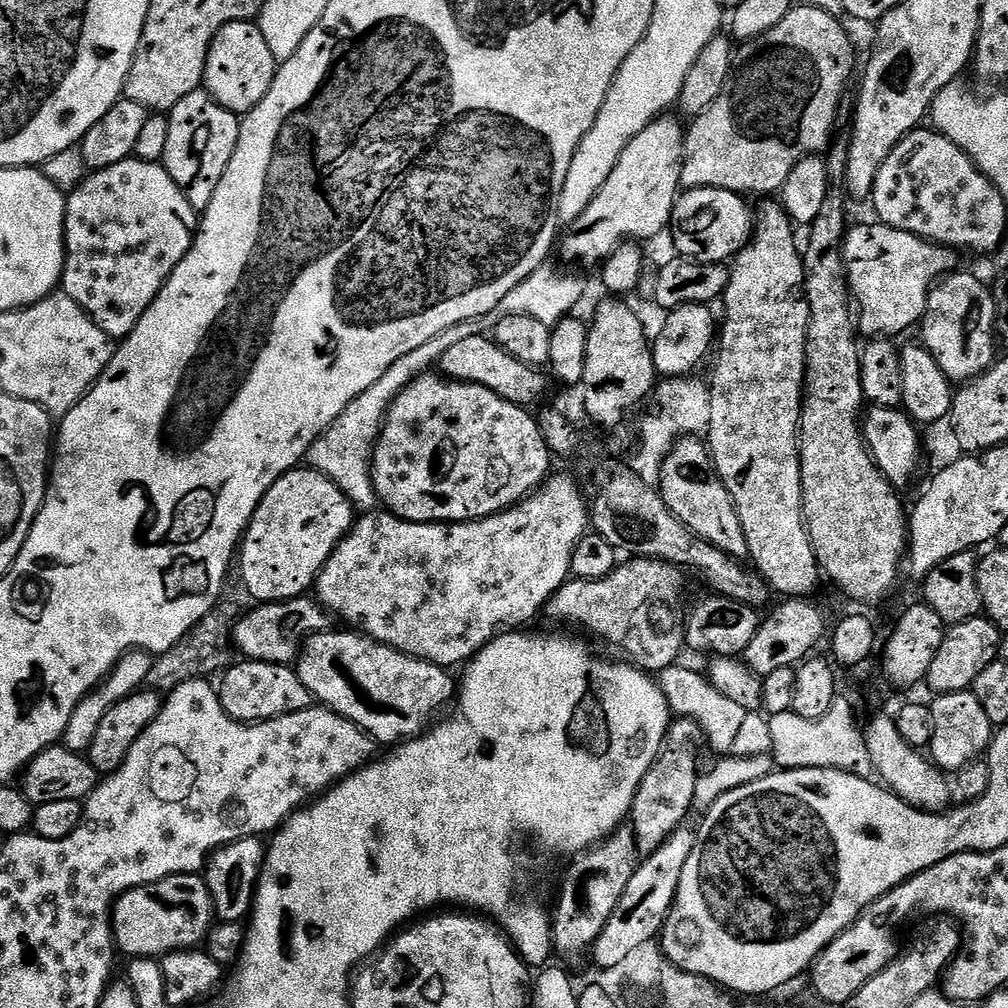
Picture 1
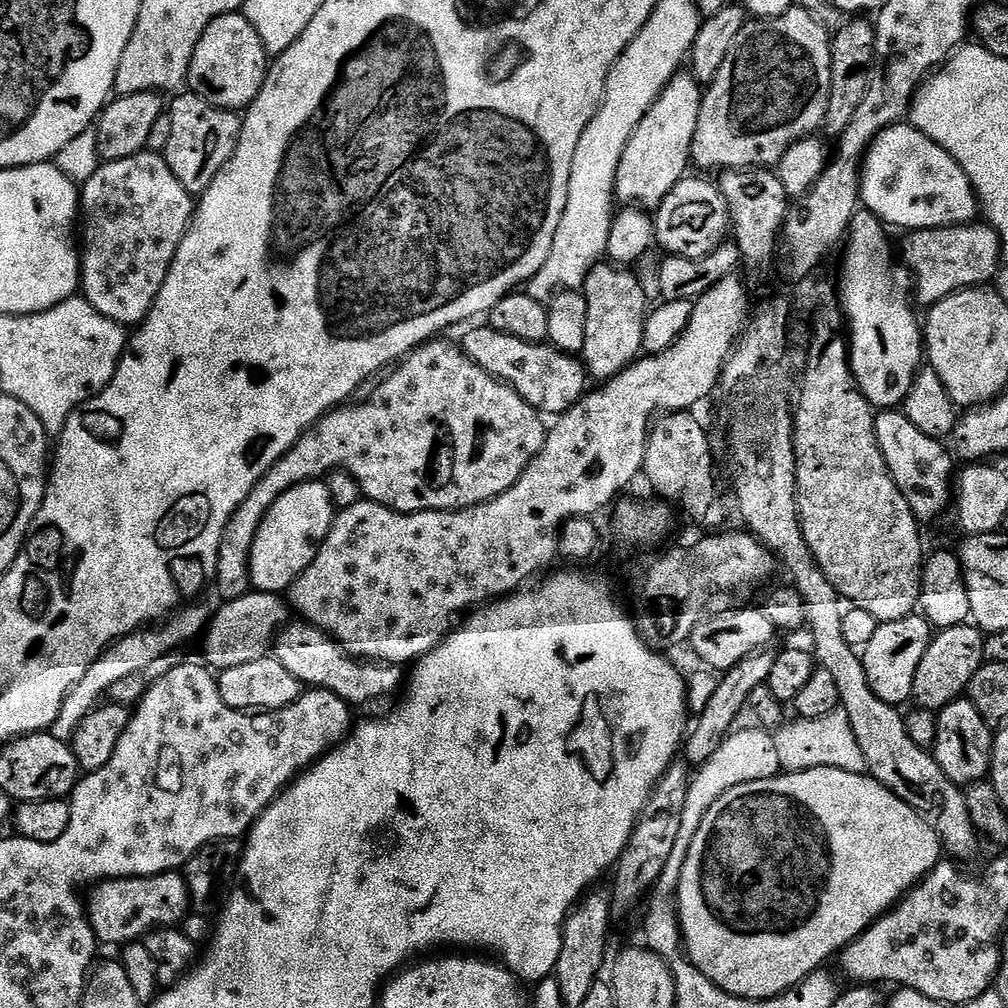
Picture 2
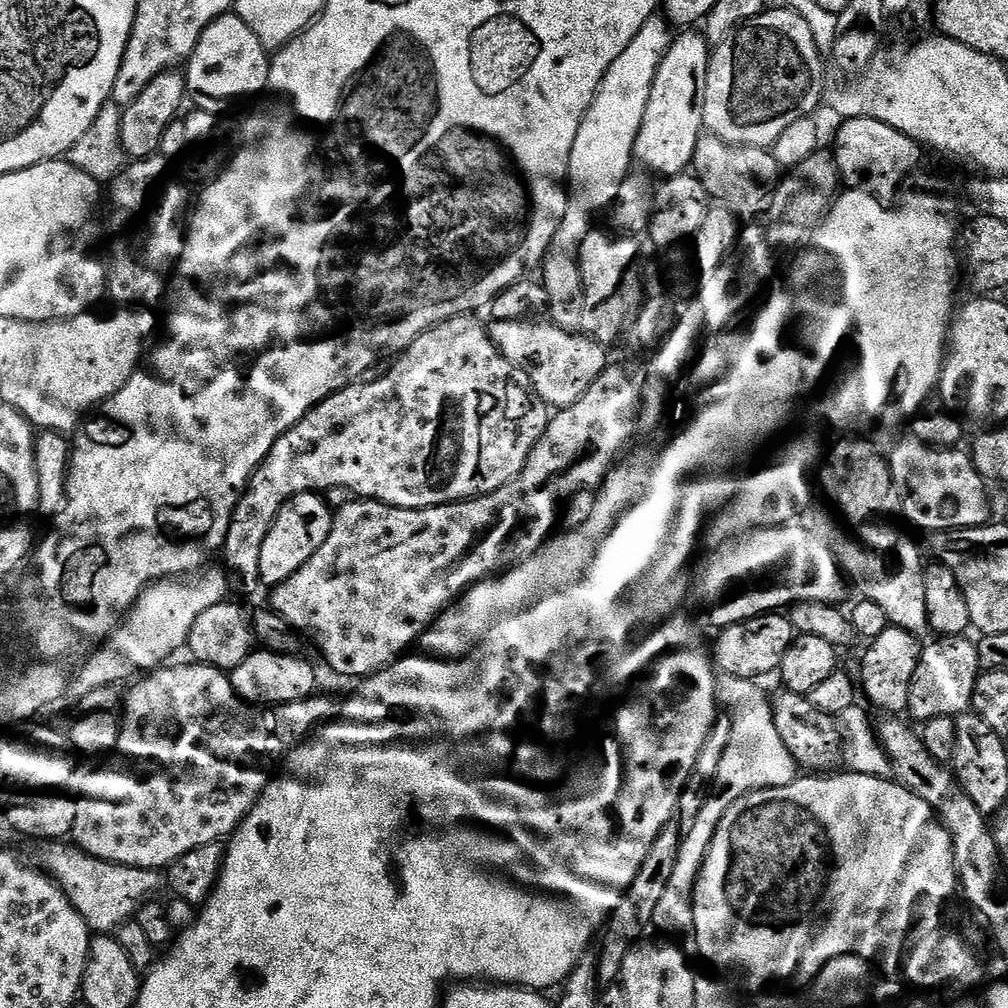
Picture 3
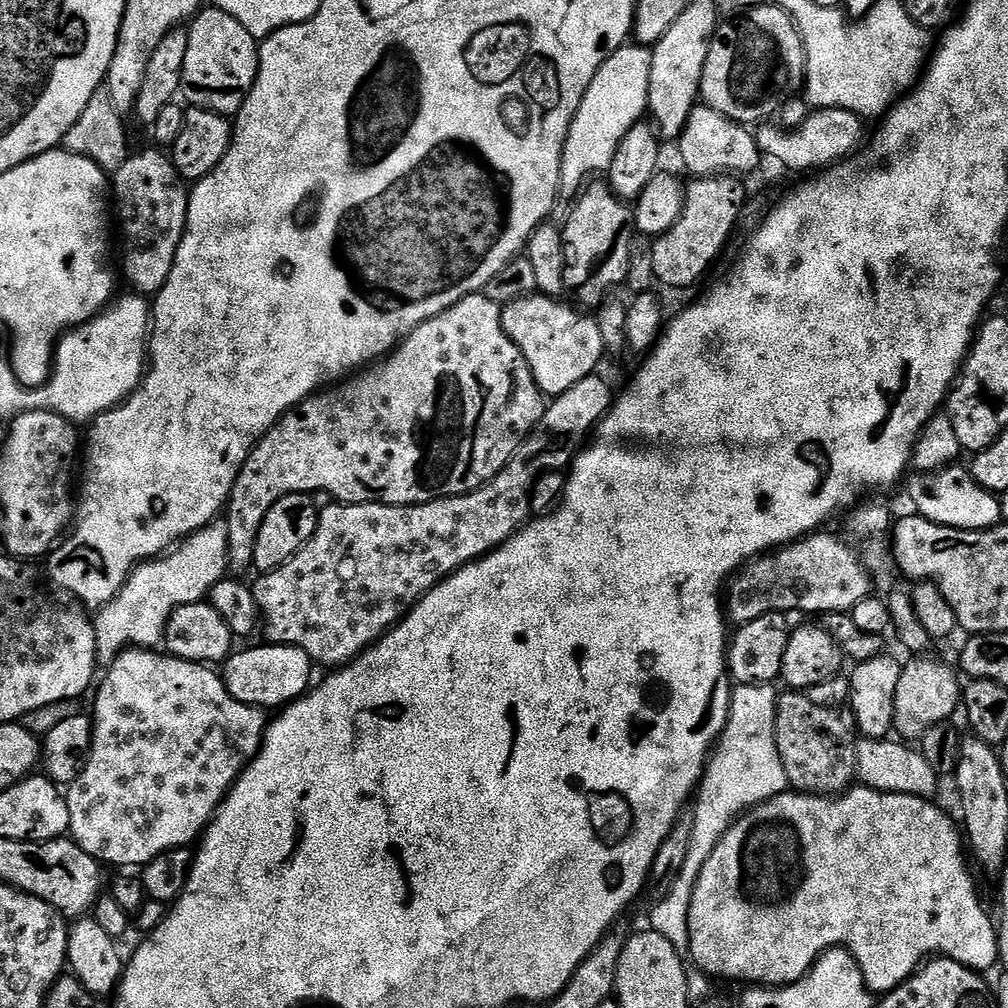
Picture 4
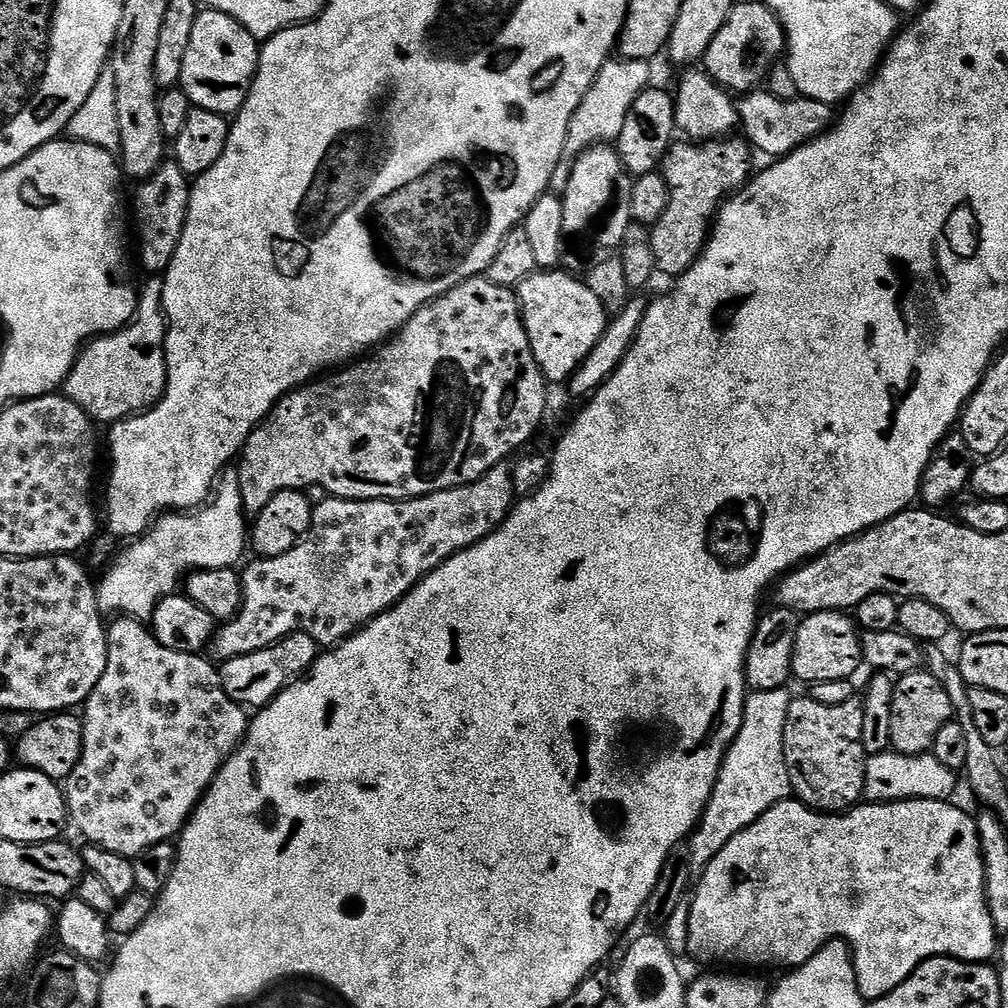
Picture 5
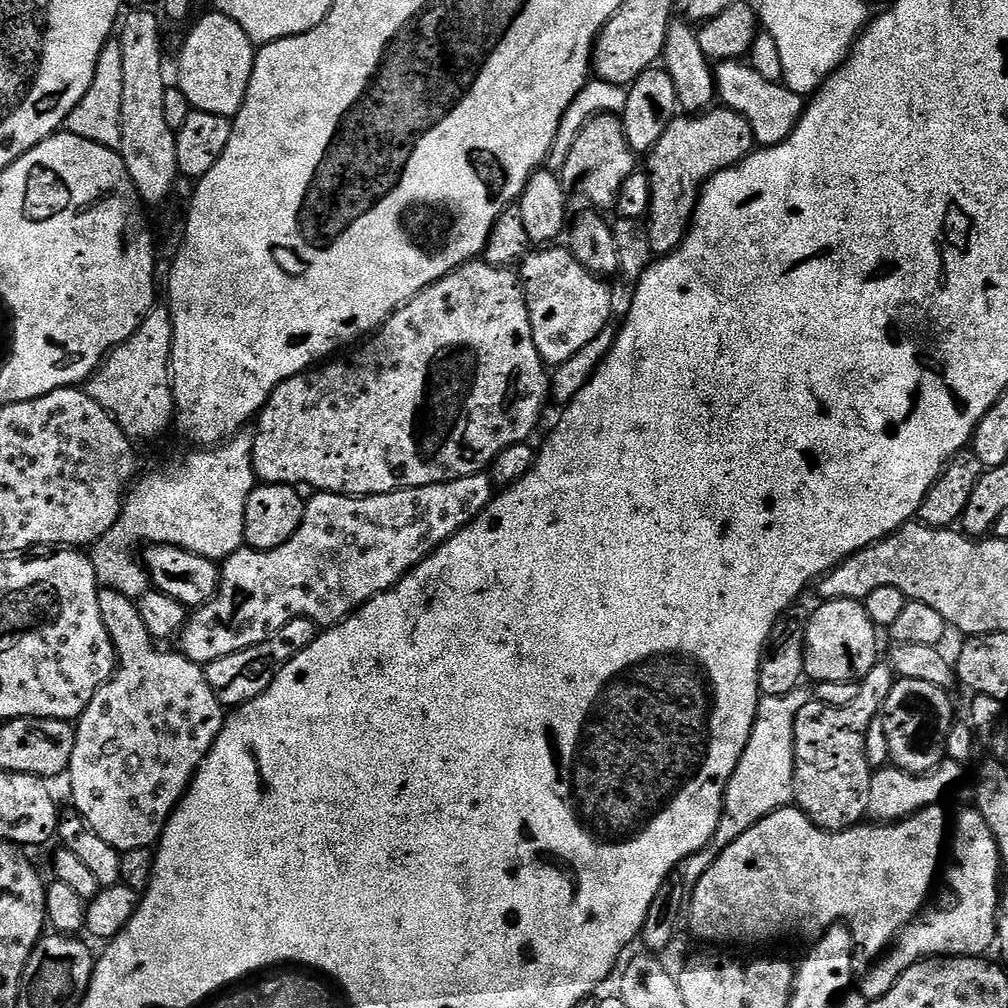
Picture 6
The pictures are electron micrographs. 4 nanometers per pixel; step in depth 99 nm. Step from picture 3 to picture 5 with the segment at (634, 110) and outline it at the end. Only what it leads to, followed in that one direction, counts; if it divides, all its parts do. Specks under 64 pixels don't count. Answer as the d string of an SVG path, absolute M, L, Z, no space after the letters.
M609 59L602 66L598 78L590 86L586 98L574 110L574 118L570 118L570 126L566 134L566 146L562 150L562 158L558 158L558 166L552 175L551 191L562 194L570 182L570 170L574 170L574 162L581 152L594 148L598 144L614 142L622 134L622 126L638 98L638 94L649 87L652 76L649 61Z

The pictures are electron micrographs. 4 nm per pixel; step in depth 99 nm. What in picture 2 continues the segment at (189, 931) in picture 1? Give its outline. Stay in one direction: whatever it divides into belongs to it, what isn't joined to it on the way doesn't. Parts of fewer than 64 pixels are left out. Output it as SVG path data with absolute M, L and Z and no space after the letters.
M179 871L163 872L157 876L127 876L121 880L102 880L91 892L92 897L87 897L86 900L86 915L101 945L131 944L156 928L179 925L190 912L188 887Z

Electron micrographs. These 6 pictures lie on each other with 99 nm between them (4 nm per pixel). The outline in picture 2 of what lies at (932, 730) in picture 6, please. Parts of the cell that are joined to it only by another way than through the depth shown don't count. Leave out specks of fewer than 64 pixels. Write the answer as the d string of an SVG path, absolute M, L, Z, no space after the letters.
M971 623L939 629L939 631L933 635L926 654L922 654L922 662L918 666L918 674L914 674L912 700L915 701L919 707L939 710L950 702L961 699L968 691L970 678L974 678L976 671L986 662L984 658L985 639L985 633L981 632L979 628L973 626Z

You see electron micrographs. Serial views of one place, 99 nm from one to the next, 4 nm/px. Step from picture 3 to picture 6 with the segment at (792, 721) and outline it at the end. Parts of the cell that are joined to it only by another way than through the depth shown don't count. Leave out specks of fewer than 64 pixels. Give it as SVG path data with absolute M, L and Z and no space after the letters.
M877 662L859 681L858 698L854 698L854 702L850 702L846 706L826 706L826 702L812 698L801 704L798 710L796 721L794 722L794 790L796 791L794 804L800 811L805 812L819 828L825 828L827 832L841 832L847 828L855 828L857 824L861 823L868 816L868 807L872 804L872 774L874 769L869 766L868 759L866 758L866 738L872 723L883 713L886 698L890 698L890 690L895 686L897 679L896 673L888 663Z

